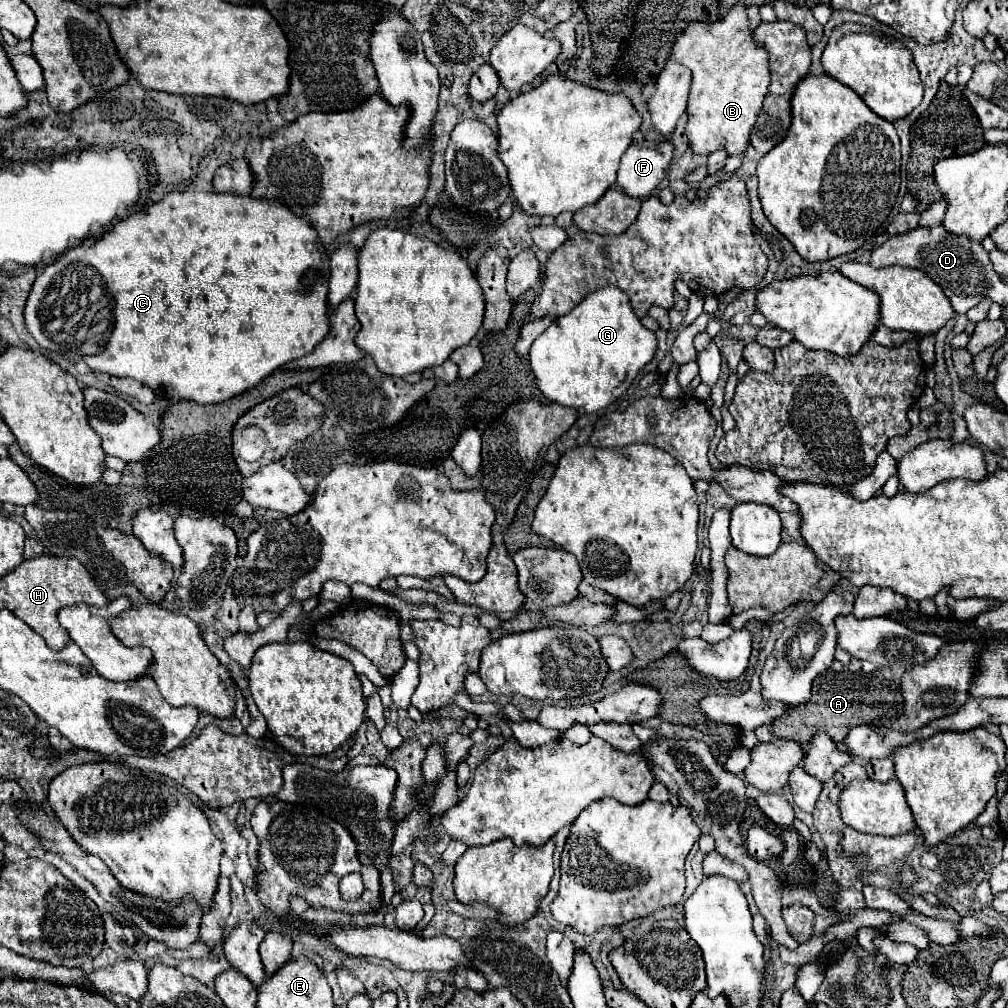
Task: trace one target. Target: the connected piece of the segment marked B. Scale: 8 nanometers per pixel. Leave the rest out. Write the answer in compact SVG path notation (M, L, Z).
M737 3L715 23L693 23L677 37L671 59L691 71L691 89L687 101L689 149L695 155L709 155L725 149L727 155L739 155L749 145L749 131L761 111L769 87L767 51L753 43L747 27L745 5Z

